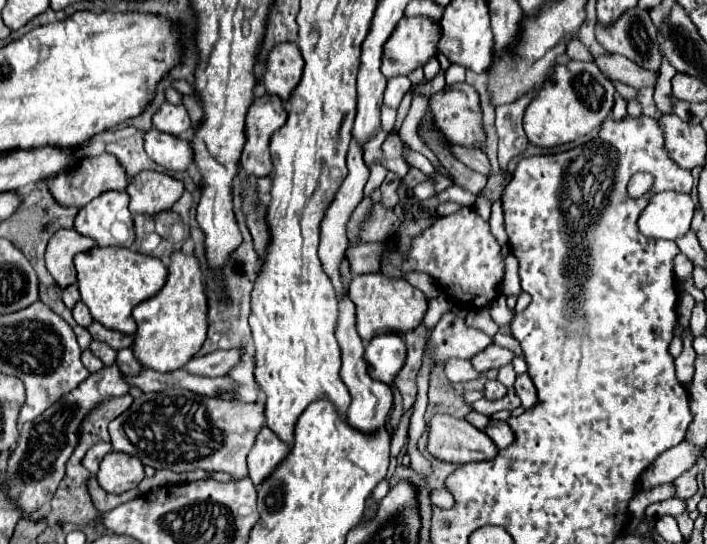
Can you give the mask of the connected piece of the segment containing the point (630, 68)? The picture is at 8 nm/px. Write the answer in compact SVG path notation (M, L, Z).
M595 56L595 64L611 78L611 80L619 80L623 84L629 84L633 88L647 88L647 86L655 86L659 72L653 70L645 70L641 66L637 66L635 62L629 62L629 58L623 56Z

